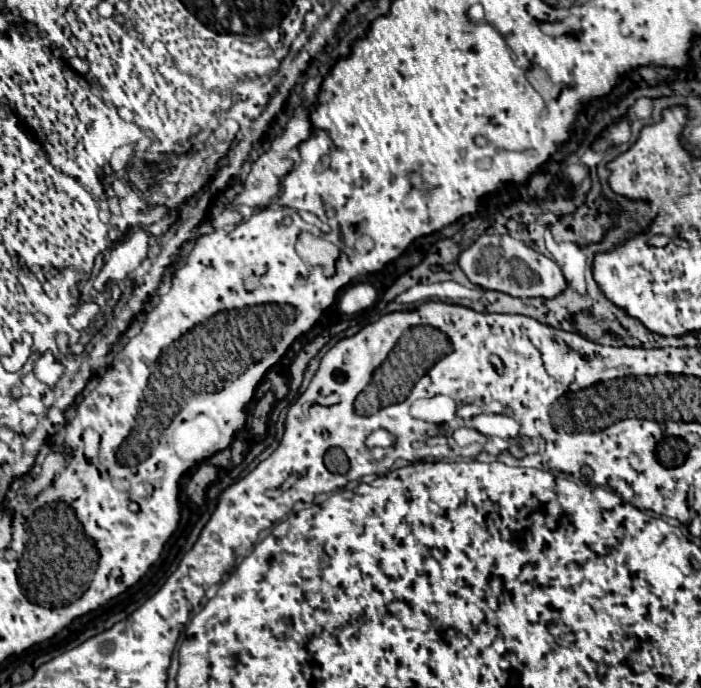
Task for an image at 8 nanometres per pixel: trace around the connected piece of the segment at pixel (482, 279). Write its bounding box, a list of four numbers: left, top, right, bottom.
[459,234,567,298]

